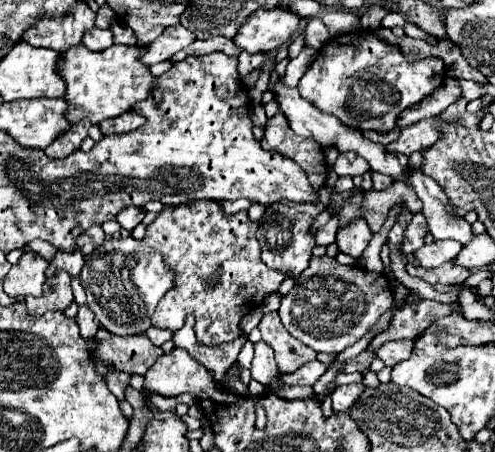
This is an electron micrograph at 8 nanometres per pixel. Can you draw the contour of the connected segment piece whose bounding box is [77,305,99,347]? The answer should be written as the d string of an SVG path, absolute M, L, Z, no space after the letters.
M87 305L79 307L79 313L77 313L77 325L81 325L81 335L87 339L87 345L93 347L93 339L95 339L95 333L97 333L99 325L95 323L93 311L91 311Z

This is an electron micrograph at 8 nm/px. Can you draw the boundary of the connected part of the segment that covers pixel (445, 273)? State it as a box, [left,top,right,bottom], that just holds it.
[407,261,471,287]

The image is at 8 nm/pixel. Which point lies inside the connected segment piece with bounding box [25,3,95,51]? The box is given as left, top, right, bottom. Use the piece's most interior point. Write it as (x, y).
(60, 33)

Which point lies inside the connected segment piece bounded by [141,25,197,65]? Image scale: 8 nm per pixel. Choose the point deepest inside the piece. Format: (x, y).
(174, 39)

